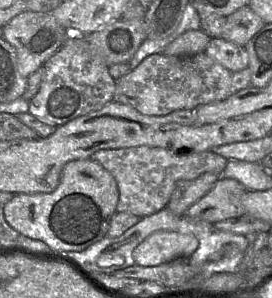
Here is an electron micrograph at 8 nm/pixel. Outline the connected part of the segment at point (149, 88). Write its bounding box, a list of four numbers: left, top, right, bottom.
[114,52,251,115]

